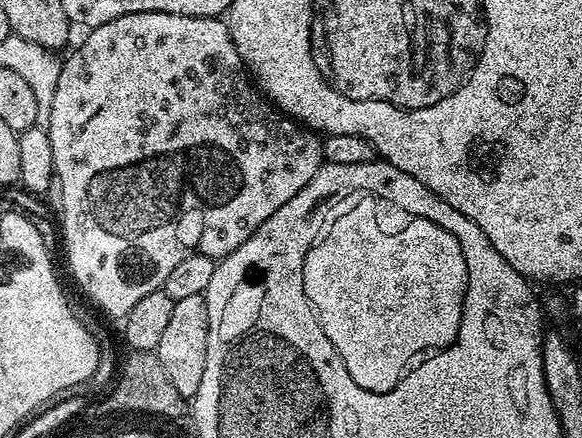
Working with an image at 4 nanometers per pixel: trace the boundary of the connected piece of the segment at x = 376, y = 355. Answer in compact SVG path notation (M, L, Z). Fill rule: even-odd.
M362 195L353 203L348 205L350 208L337 221L334 219L324 229L323 235L307 254L307 258L303 262L303 290L305 297L309 299L311 306L317 312L319 322L323 326L323 334L327 334L331 346L335 346L335 350L343 358L343 362L347 366L347 374L351 374L355 386L372 392L390 392L402 380L406 372L410 371L414 361L426 354L439 352L442 348L451 346L451 342L455 342L455 338L459 334L465 295L467 294L467 262L463 258L463 250L459 246L459 242L455 242L455 238L451 234L447 234L447 230L443 230L443 226L435 226L435 222L427 222L427 218L407 214L407 210L399 210L399 206L386 200L380 200L378 196Z

